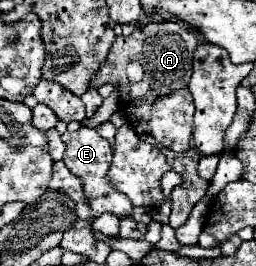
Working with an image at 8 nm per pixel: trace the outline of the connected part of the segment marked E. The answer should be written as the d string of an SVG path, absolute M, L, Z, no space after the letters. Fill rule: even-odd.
M80 127L74 133L66 131L62 135L62 141L66 143L64 163L66 163L66 167L74 175L78 175L82 179L84 191L86 191L86 197L88 197L88 201L92 205L94 215L98 217L104 211L112 211L110 205L120 207L120 217L130 215L128 211L132 211L132 203L128 201L128 197L122 195L122 193L118 193L118 191L114 191L114 187L110 187L110 179L108 179L108 169L110 169L110 163L112 163L112 147L110 147L110 143L104 137L100 137L96 133L96 129L92 129L92 127Z

